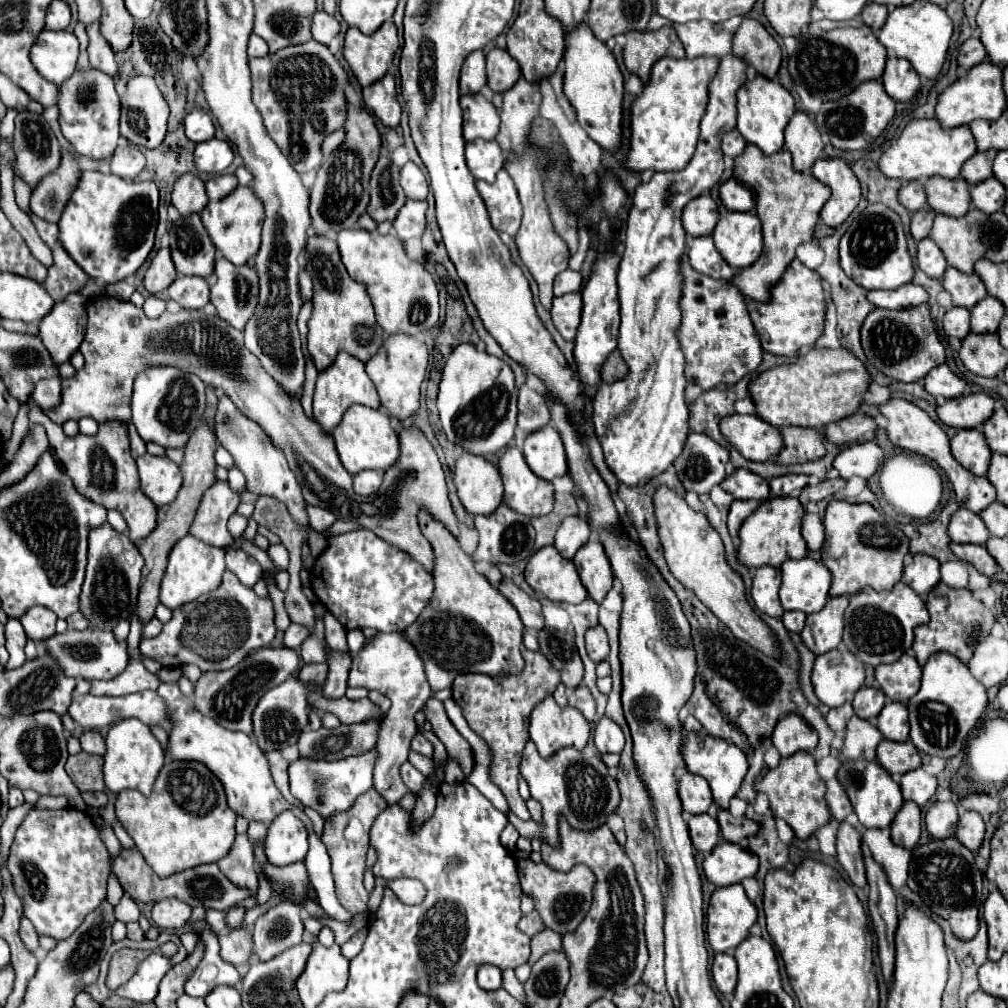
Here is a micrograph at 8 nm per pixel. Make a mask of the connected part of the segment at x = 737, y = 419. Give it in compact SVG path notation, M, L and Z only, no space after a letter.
M728 415L720 423L722 435L750 461L770 461L782 451L782 433L758 415Z

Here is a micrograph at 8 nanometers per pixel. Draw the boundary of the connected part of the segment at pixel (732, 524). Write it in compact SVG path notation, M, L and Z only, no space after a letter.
M750 499L750 501L732 501L730 505L730 513L728 513L728 533L730 537L738 537L738 529L742 525L742 521L758 507L758 501Z

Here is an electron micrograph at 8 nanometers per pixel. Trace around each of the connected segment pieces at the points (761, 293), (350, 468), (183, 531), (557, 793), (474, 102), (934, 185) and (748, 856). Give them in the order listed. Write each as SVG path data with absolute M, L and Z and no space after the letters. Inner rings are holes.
M748 145L746 151L734 159L734 177L756 191L756 215L762 221L764 251L756 263L734 275L732 285L736 285L744 297L768 303L772 299L770 289L782 279L788 263L794 259L796 247L814 237L814 227L824 203L830 199L830 189L812 175L794 171L788 151L762 155L754 145Z
M350 405L342 421L338 423L338 427L332 431L332 437L336 441L340 461L350 475L356 475L358 471L364 471L364 469L384 471L398 459L398 453L400 453L398 435L390 425L390 417L366 405Z
M202 423L198 427L198 431L194 431L194 435L190 437L190 443L184 449L184 461L180 465L180 471L182 471L182 487L180 487L176 499L170 505L158 509L156 529L138 543L138 551L144 557L144 567L142 567L142 581L140 581L140 595L138 595L136 615L142 621L142 625L146 625L154 617L154 609L160 603L158 601L158 589L160 589L162 575L166 571L170 549L174 547L174 543L178 539L182 539L184 535L188 535L188 529L190 529L190 523L194 521L194 513L196 513L196 507L198 507L198 499L202 497L202 491L206 491L206 487L210 487L210 483L216 481L216 477L214 477L214 467L216 467L214 451L216 451L214 433Z
M530 741L522 755L520 773L530 785L530 795L542 805L542 821L540 823L533 820L522 821L512 811L507 815L508 821L518 829L522 837L538 839L552 847L560 845L558 837L560 815L564 815L566 821L578 831L594 831L596 827L606 823L608 815L612 815L620 805L620 791L616 787L616 781L608 775L608 767L598 755L588 757L582 751L566 747L556 755L552 755L550 759L542 759L536 751L536 745ZM576 763L578 763L578 775L576 775Z
M462 95L460 107L464 111L464 139L494 139L498 135L500 117L496 107L482 95Z
M930 177L926 181L926 195L928 195L928 205L936 213L946 213L946 215L966 215L972 203L970 197L970 185L966 179L956 177L956 179L946 179L946 177Z
M730 841L714 847L702 865L706 879L716 887L728 887L758 873L758 857Z

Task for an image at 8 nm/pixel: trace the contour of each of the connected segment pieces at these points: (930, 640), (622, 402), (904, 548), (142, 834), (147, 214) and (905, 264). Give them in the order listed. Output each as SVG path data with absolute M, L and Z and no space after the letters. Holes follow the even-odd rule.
M942 581L934 587L934 591L928 593L926 605L930 611L930 621L914 629L914 645L912 645L916 661L920 665L924 665L926 659L938 651L948 651L956 655L962 663L968 663L974 655L976 645L990 635L990 629L996 621L994 613L980 599L976 599L970 589L952 589Z
M726 55L720 59L718 73L714 75L708 87L710 101L706 107L706 115L702 117L700 123L700 137L694 157L680 171L654 173L648 183L640 183L636 187L636 193L632 197L632 209L626 221L626 241L624 241L626 249L618 271L618 301L620 301L620 317L622 317L618 349L624 361L628 363L630 373L622 381L616 381L612 385L600 385L592 401L594 407L592 421L604 451L604 461L610 467L610 471L616 475L616 479L628 487L638 487L640 483L646 483L652 477L664 473L682 453L682 447L690 433L688 427L690 411L684 401L686 359L678 341L678 331L682 321L680 297L684 287L680 265L686 253L686 231L682 229L680 215L688 201L710 191L710 187L720 181L720 175L724 171L724 155L720 151L720 143L724 133L736 127L736 91L746 83L746 69L748 65L734 55Z
M830 501L822 523L826 529L826 555L822 549L822 561L832 573L832 597L852 595L864 587L890 591L900 581L904 557L908 555L908 537L890 527L870 503Z
M198 761L166 763L156 777L150 797L144 797L138 791L122 791L116 799L116 817L128 831L128 835L134 839L138 851L158 877L168 877L204 863L218 863L218 859L222 859L226 851L230 851L236 835L236 813L226 803L222 783L206 765Z
M84 171L70 201L66 203L62 217L58 221L58 239L66 253L76 261L76 265L96 281L102 283L116 283L134 275L138 267L146 261L148 253L154 245L158 221L158 187L154 181L122 181L118 175L104 175L98 171ZM126 219L132 219L132 225L126 225Z
M882 203L868 205L840 239L840 267L854 283L868 291L898 289L910 283L914 279L914 263L900 217Z

